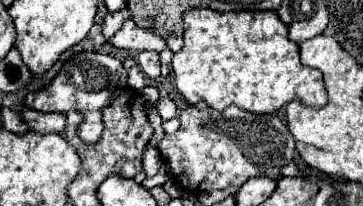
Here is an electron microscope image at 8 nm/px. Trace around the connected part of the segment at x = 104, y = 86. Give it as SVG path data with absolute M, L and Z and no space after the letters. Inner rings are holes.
M81 53L63 65L61 73L53 79L53 83L47 89L39 93L29 93L25 103L29 109L43 113L67 113L71 109L83 113L85 121L79 127L79 137L85 143L95 143L99 139L99 133L103 131L103 109L111 105L115 95L123 89L129 89L129 85L127 71L119 59L105 53Z

